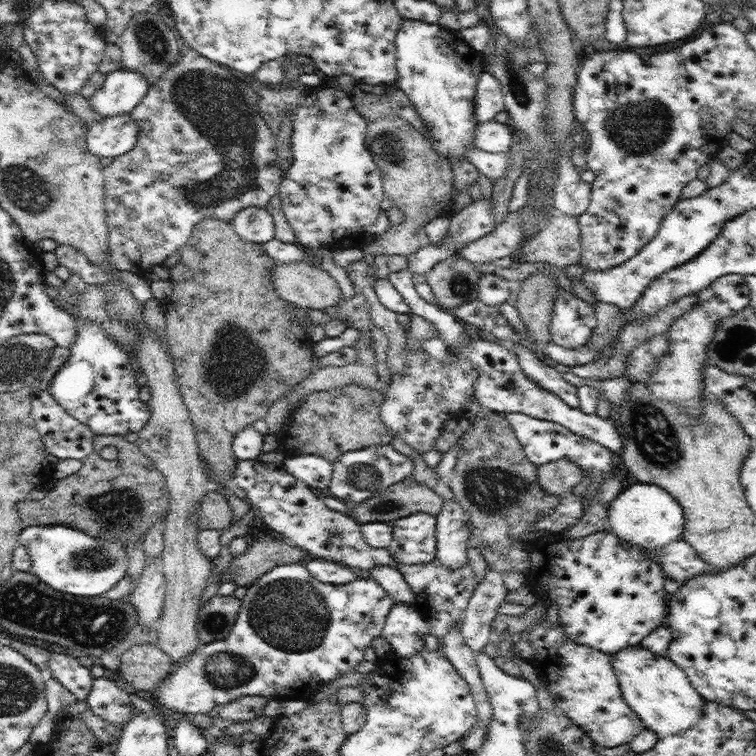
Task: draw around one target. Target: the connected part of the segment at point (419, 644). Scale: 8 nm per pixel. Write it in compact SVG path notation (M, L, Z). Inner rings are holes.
M396 603L391 608L381 635L391 644L393 652L403 659L410 659L424 650L425 636L431 633L431 622L422 616L420 606Z

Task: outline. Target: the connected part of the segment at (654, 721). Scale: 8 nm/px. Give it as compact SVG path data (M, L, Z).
M640 644L610 654L610 664L624 701L658 738L682 733L702 721L703 699L694 691L686 672L667 656L657 655Z

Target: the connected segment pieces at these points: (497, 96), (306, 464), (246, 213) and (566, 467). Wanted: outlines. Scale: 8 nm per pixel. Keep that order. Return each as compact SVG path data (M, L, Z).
M485 71L481 74L473 99L475 118L480 124L492 121L503 109L503 92L498 80Z
M314 454L286 456L283 467L298 480L311 488L330 486L333 463Z
M264 208L243 209L237 213L231 225L236 234L248 243L266 244L275 238L272 216Z
M568 458L539 465L537 472L542 490L558 497L568 494L583 479L580 466Z

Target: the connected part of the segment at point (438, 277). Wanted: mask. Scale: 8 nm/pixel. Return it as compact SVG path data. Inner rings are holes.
M462 256L444 259L425 274L439 306L453 310L478 299L478 281L481 273L476 264Z

